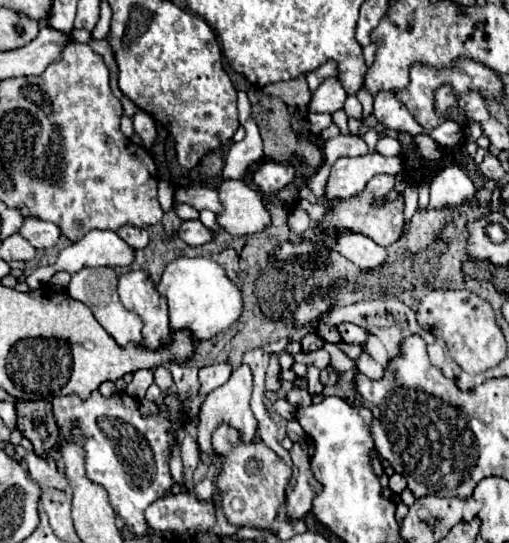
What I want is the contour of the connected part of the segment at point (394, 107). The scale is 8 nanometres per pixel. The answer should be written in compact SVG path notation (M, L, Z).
M392 90L378 92L374 96L374 110L372 110L372 114L388 130L398 130L398 132L408 132L408 134L428 132L428 130L424 130L414 120L414 116L404 108L404 104L400 104L400 100L396 100L396 96L394 96Z

